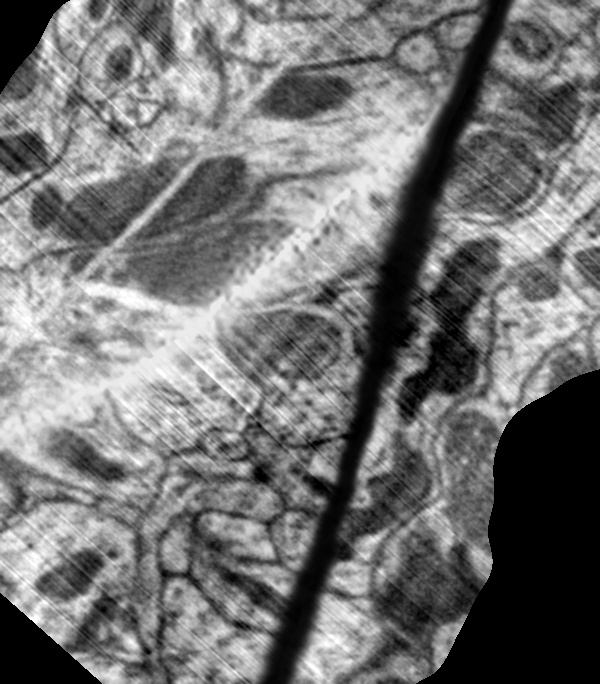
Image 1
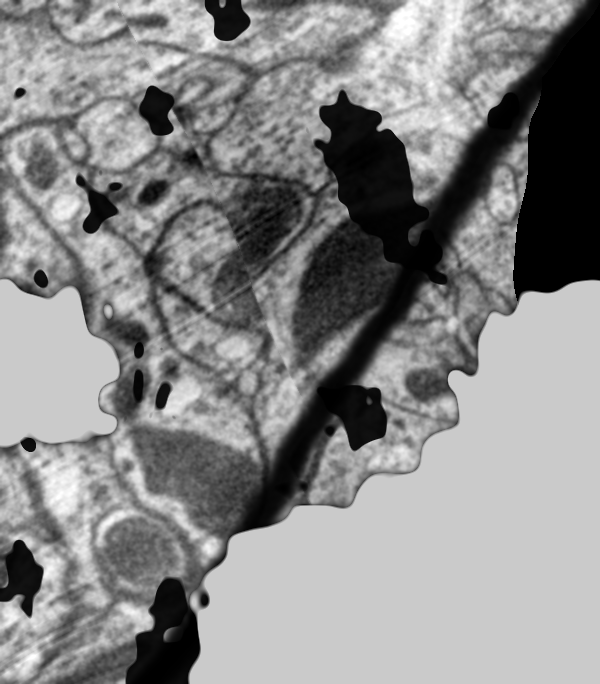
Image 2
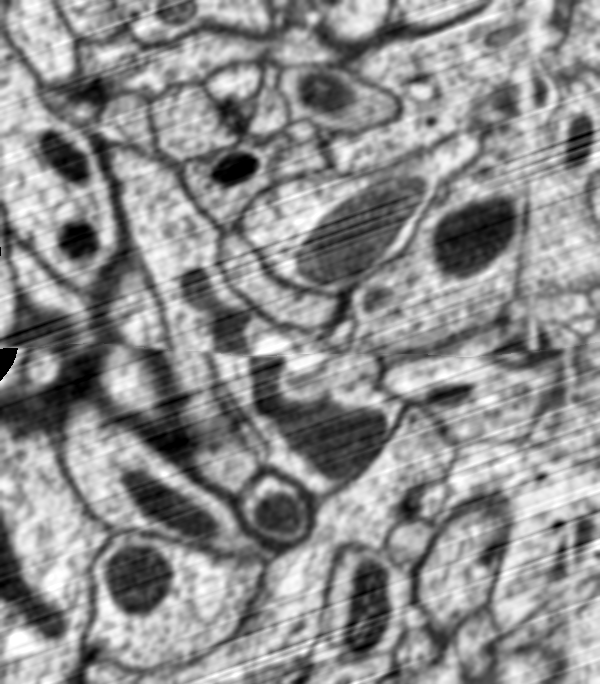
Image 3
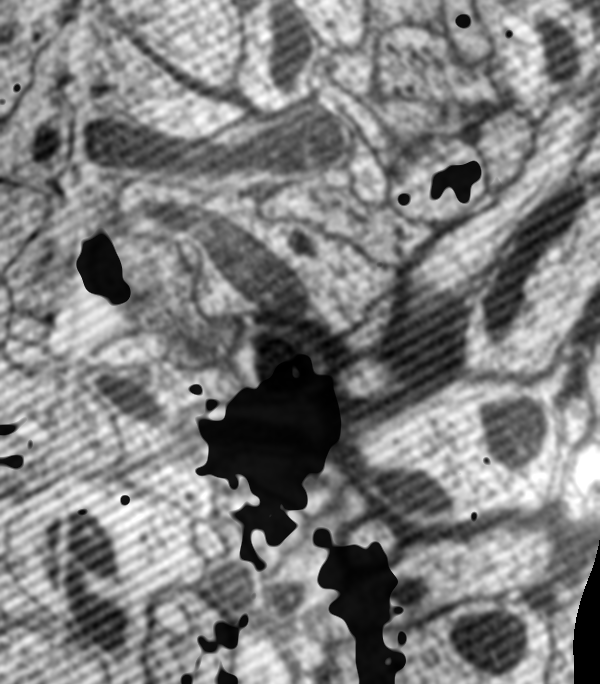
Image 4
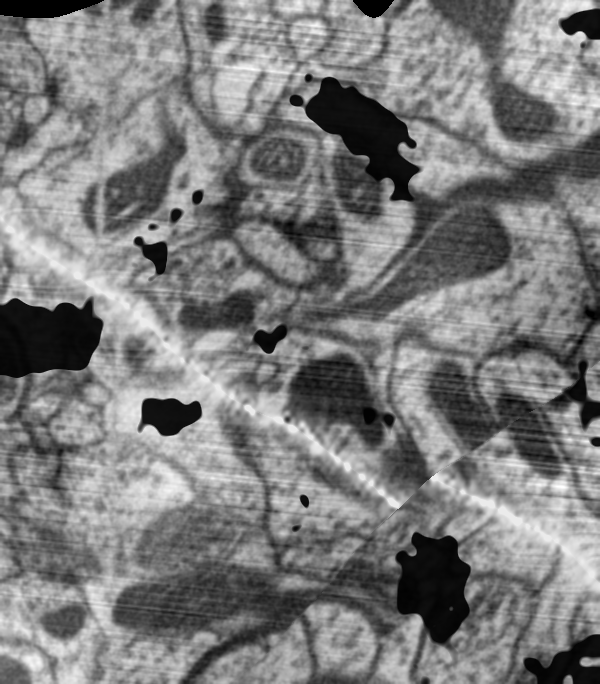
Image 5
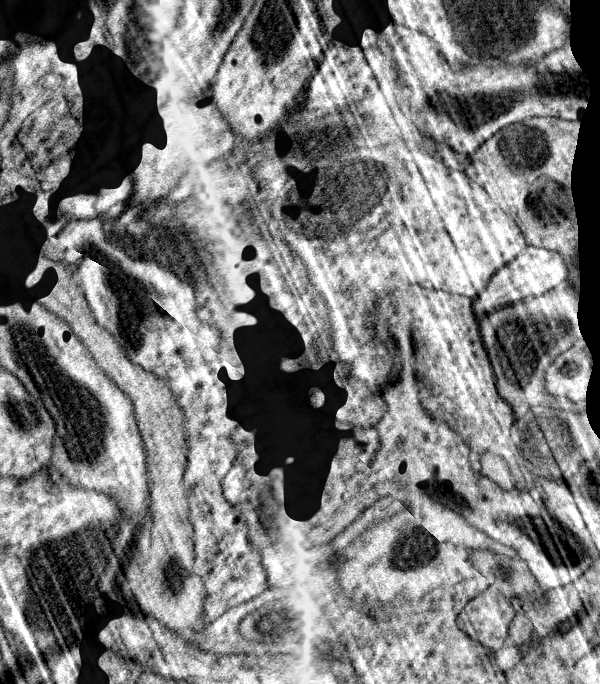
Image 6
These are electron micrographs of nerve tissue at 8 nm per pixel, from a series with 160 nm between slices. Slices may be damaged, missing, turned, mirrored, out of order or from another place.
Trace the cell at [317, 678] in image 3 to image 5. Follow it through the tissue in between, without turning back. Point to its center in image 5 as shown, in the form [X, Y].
[309, 36]

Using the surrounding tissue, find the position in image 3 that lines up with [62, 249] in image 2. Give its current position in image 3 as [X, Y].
[156, 222]

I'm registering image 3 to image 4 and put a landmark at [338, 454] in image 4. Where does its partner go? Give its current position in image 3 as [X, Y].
[298, 417]

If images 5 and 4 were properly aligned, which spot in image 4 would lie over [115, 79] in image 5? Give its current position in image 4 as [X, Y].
[70, 665]

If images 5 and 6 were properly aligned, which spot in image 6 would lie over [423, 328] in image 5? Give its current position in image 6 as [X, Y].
[112, 456]

